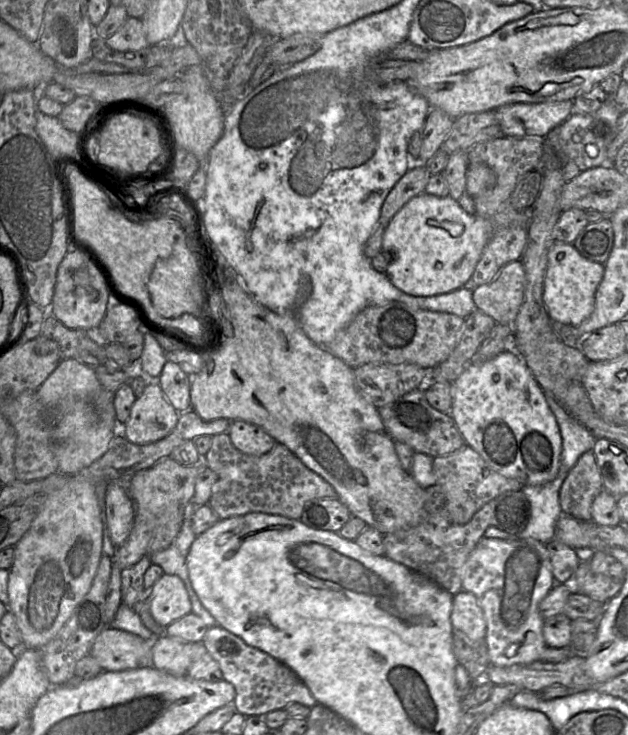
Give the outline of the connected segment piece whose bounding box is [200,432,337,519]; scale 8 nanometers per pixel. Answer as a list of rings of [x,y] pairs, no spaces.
[[[223,432],[213,435],[211,447],[205,456],[201,457],[200,463],[217,475],[208,504],[220,519],[245,515],[250,512],[300,519],[307,502],[319,498],[337,498],[335,489],[326,480],[307,468],[295,454],[281,443],[276,442],[273,449],[264,455],[251,456],[239,451],[231,442],[229,434]]]

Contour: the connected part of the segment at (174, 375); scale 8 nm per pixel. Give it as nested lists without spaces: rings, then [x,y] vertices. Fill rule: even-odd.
[[[167,360],[158,383],[169,401],[179,412],[183,413],[191,408],[190,388],[192,377],[185,373],[178,364]]]

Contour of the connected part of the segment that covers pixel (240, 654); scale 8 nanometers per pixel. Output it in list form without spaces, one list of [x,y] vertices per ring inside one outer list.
[[[219,625],[208,628],[201,643],[218,663],[222,680],[234,687],[233,705],[236,712],[245,717],[264,716],[268,712],[285,709],[291,703],[299,703],[309,708],[317,704],[306,685],[289,667],[247,645],[240,637]]]

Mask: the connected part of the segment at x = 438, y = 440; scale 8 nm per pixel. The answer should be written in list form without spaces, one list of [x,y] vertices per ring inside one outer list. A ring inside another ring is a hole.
[[[417,388],[404,394],[396,401],[378,408],[378,411],[394,442],[403,442],[415,452],[435,458],[451,454],[466,445],[450,413],[433,408],[427,401],[423,388]]]

